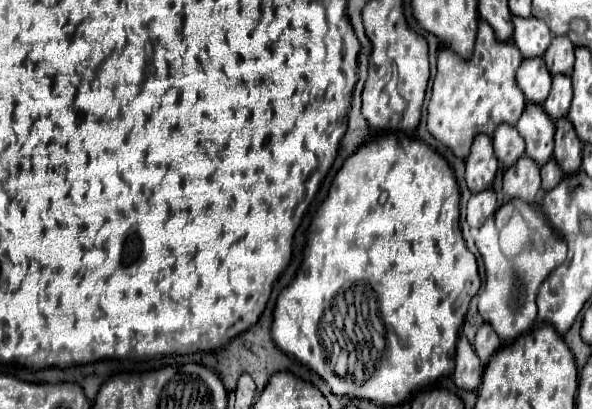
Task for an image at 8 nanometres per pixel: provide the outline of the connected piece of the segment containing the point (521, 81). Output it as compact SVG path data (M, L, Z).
M542 57L536 59L522 59L522 65L516 73L516 83L524 91L526 101L542 105L544 99L550 93L552 75L546 69L546 63Z

